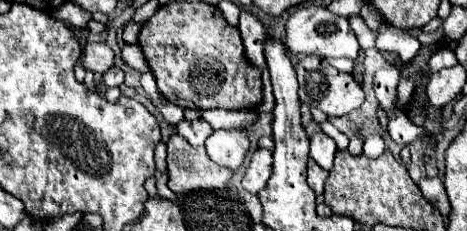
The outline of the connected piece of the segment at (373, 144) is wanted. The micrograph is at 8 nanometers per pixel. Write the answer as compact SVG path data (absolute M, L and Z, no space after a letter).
M372 134L372 136L366 138L366 142L364 142L364 154L368 154L370 158L376 158L376 156L382 154L380 152L380 134Z

